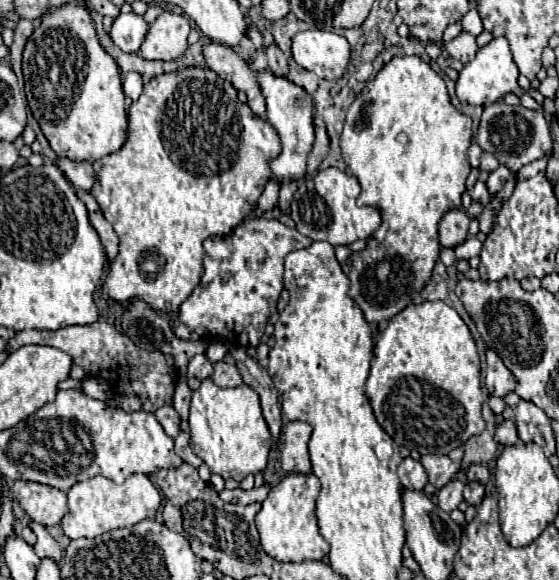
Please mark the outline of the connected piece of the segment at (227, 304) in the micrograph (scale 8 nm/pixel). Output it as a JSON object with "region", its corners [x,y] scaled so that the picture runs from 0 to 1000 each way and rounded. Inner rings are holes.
{"region":[[[474,374],[435,381],[406,409],[370,412],[363,419],[367,471],[342,512],[320,533],[324,557],[360,584],[388,584],[410,598],[460,598],[474,574],[478,550],[496,536],[496,516],[506,502],[510,440],[528,429],[546,429],[556,419],[560,416],[535,405],[531,395],[506,388],[499,378]]]}

